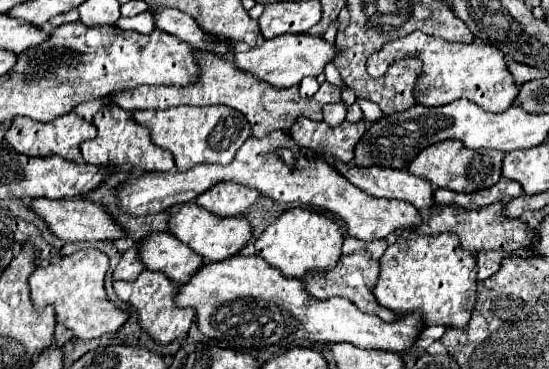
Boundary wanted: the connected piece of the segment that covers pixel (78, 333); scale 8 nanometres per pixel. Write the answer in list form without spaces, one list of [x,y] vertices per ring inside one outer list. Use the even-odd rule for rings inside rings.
[[[94,248],[78,250],[70,256],[64,256],[56,264],[38,266],[28,278],[32,304],[36,310],[54,306],[58,324],[64,324],[68,330],[72,330],[74,338],[78,340],[90,340],[102,334],[116,332],[128,320],[128,314],[118,310],[106,298],[106,292],[104,292],[106,270],[108,270],[108,256]]]

